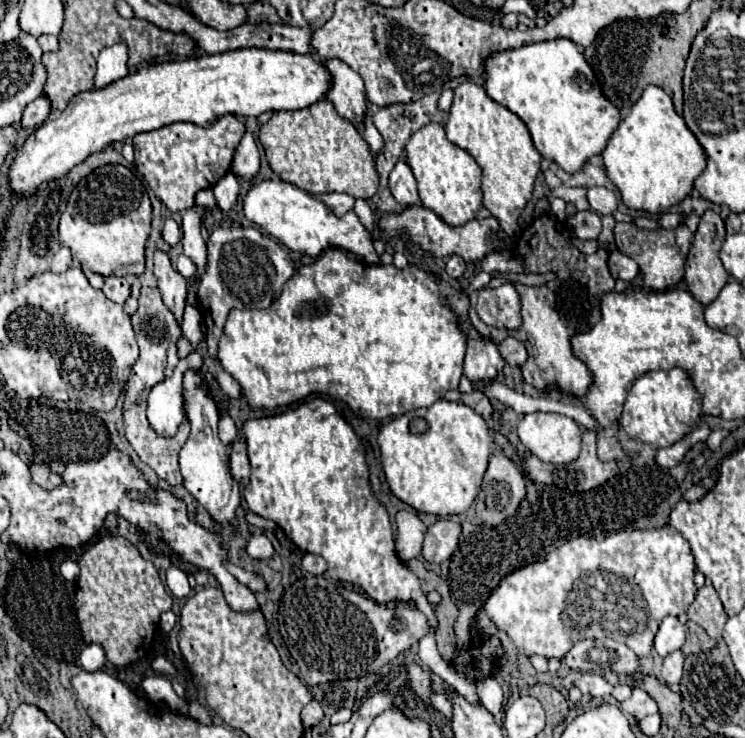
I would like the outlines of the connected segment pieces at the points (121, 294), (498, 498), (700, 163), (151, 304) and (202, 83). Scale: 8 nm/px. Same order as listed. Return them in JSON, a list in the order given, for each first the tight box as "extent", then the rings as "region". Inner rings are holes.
[{"extent":[102,276,130,304],"region":[[[108,276],[104,280],[104,288],[102,292],[116,304],[124,304],[126,298],[130,296],[130,284],[126,278],[118,278],[118,276]]]},{"extent":[476,450,526,528],"region":[[[494,450],[482,490],[476,496],[476,516],[484,526],[496,528],[516,514],[524,498],[526,484],[520,468],[502,450]]]},{"extent":[602,86,706,214],"region":[[[648,86],[638,102],[632,106],[630,114],[620,122],[616,132],[612,134],[608,146],[602,152],[604,166],[608,178],[618,186],[622,200],[632,210],[644,210],[650,214],[664,214],[670,206],[680,204],[694,186],[694,180],[706,168],[706,154],[696,136],[686,126],[684,118],[674,110],[672,98],[658,86]]]},{"extent":[124,288,190,486],"region":[[[142,288],[140,294],[140,306],[138,310],[132,314],[132,328],[136,332],[136,340],[140,346],[140,358],[132,368],[130,378],[126,380],[126,398],[124,398],[124,430],[126,430],[126,440],[132,444],[134,452],[140,456],[140,460],[144,464],[148,464],[162,480],[166,480],[172,486],[182,486],[182,478],[180,478],[180,470],[178,470],[178,452],[180,446],[186,442],[188,434],[190,434],[190,424],[188,420],[184,420],[178,426],[178,432],[172,438],[164,438],[158,436],[154,432],[154,428],[150,426],[148,418],[146,418],[146,400],[150,390],[172,376],[176,364],[178,364],[178,348],[176,342],[180,338],[180,326],[176,316],[170,312],[170,308],[162,302],[160,290],[158,288]],[[172,342],[174,342],[174,352],[172,350]]]},{"extent":[8,48,332,200],"region":[[[266,48],[230,50],[214,56],[204,54],[200,58],[138,68],[132,74],[108,84],[102,90],[88,90],[76,94],[68,102],[68,108],[64,112],[56,112],[26,138],[24,146],[18,148],[16,158],[8,168],[8,184],[12,200],[20,200],[28,194],[34,194],[42,186],[42,182],[64,178],[76,164],[84,162],[90,154],[100,152],[106,144],[122,142],[140,132],[158,130],[160,126],[174,122],[192,122],[198,126],[208,126],[218,118],[222,118],[224,114],[258,116],[262,112],[300,110],[324,98],[330,86],[332,86],[330,70],[324,66],[324,62],[316,60],[312,54],[296,54],[296,52],[266,50]]]}]

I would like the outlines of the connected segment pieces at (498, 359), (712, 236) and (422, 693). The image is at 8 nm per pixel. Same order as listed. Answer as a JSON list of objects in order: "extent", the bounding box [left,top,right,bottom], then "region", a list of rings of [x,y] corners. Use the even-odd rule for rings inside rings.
[{"extent":[464,340,504,382],"region":[[[468,340],[464,376],[470,382],[498,380],[498,378],[502,378],[502,370],[504,370],[504,360],[492,342]]]},{"extent":[686,210,728,306],"region":[[[706,210],[702,214],[702,218],[700,218],[700,224],[698,224],[696,234],[694,234],[694,242],[690,246],[690,254],[688,254],[688,260],[686,260],[686,284],[688,284],[688,290],[704,306],[708,306],[708,302],[712,302],[716,298],[716,294],[720,294],[720,290],[728,282],[728,272],[724,270],[724,266],[722,266],[722,262],[718,258],[718,252],[722,248],[724,238],[726,238],[724,220],[714,210]]]},{"extent":[408,662,432,706],"region":[[[412,662],[408,666],[408,680],[410,680],[410,688],[416,696],[420,696],[424,700],[426,706],[430,706],[430,692],[432,692],[432,682],[430,682],[430,674],[416,662]]]}]

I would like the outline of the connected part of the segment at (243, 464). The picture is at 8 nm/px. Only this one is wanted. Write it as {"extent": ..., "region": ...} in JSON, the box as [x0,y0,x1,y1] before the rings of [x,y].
{"extent":[230,440,250,486],"region":[[[236,440],[232,444],[230,466],[232,466],[234,480],[242,486],[248,486],[248,482],[250,482],[250,464],[248,464],[248,454],[246,454],[246,442],[244,440]]]}

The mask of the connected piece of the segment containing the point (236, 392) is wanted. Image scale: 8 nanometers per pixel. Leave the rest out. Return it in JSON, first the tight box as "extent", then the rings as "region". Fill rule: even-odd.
{"extent":[218,374,242,398],"region":[[[218,374],[218,384],[226,398],[238,398],[242,394],[242,386],[228,374]]]}

